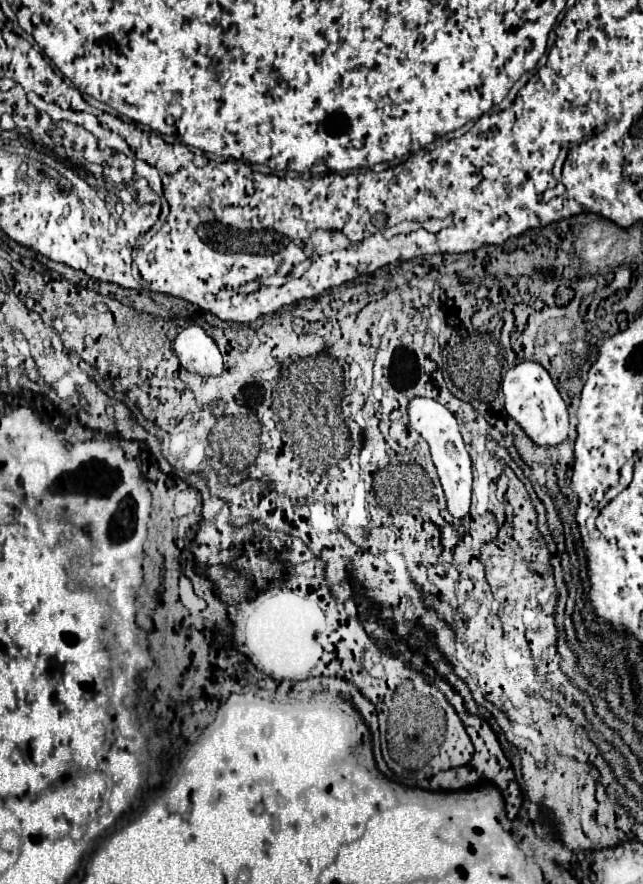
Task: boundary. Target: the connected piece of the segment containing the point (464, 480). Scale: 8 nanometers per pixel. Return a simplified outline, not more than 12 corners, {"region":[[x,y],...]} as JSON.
{"region":[[433,398],[409,402],[431,446],[455,518],[471,504],[471,460],[455,416]]}

